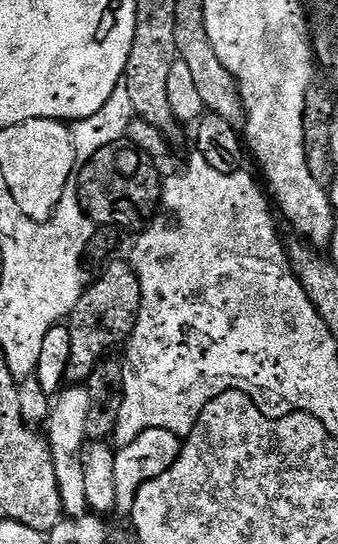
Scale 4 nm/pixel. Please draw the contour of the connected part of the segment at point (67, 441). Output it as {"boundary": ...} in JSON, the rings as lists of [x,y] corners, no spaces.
{"boundary":[[[71,385],[71,388],[69,387],[58,392],[57,398],[59,400],[56,401],[55,399],[53,406],[50,408],[49,426],[51,425],[51,435],[49,434],[49,442],[51,456],[57,469],[63,514],[68,519],[76,519],[88,514],[89,511],[87,498],[85,497],[85,473],[83,472],[81,452],[89,439],[87,422],[91,412],[91,393],[83,385]]]}

